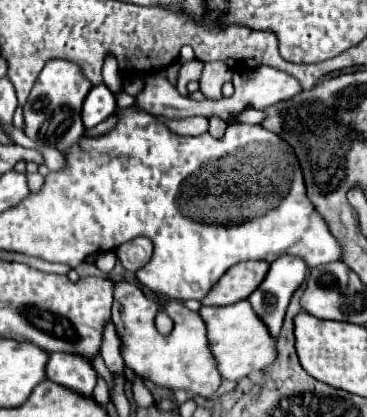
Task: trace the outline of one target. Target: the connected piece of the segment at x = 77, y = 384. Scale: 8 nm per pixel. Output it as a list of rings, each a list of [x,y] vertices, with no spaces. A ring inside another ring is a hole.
[[[59,352],[49,356],[45,374],[51,382],[87,398],[93,396],[93,388],[97,384],[97,374],[91,372],[91,364],[87,364],[87,360],[79,360],[79,356],[63,356]]]

